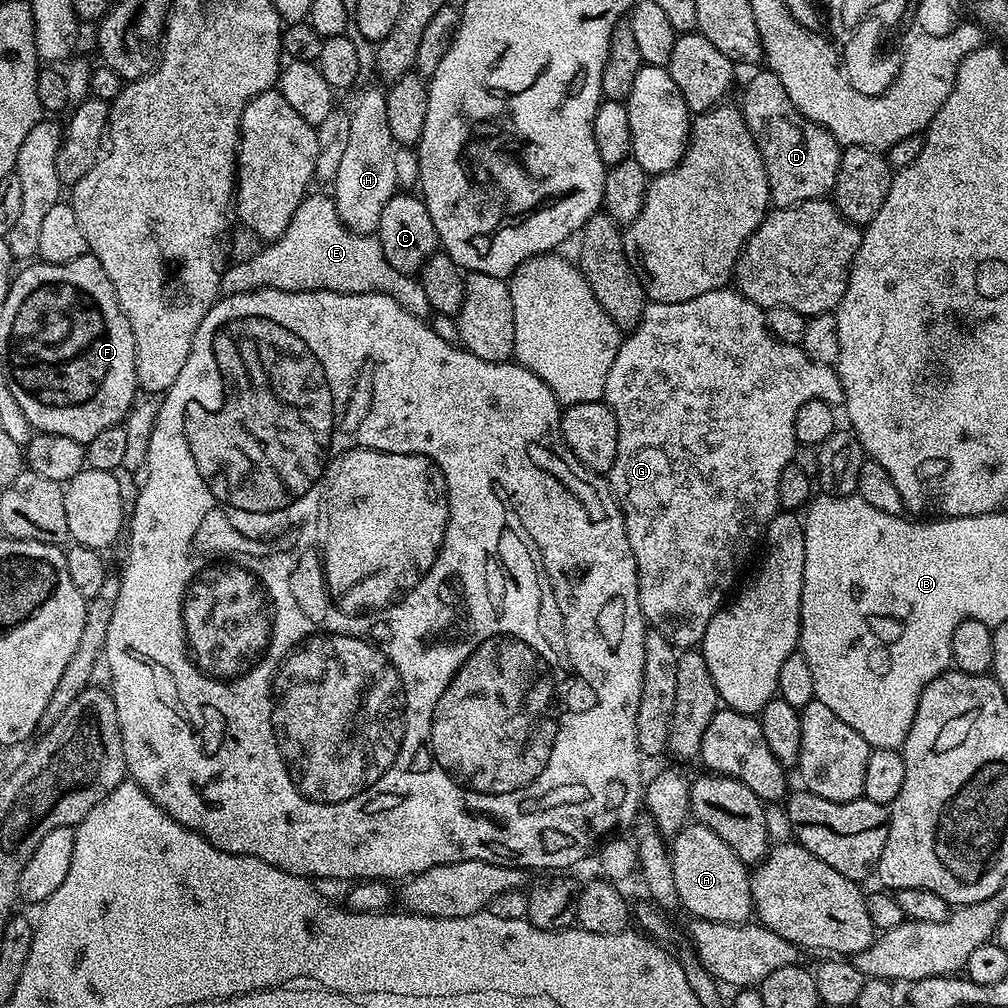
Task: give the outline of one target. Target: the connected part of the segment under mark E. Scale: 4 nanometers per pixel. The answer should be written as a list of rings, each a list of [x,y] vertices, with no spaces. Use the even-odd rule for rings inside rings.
[[[314,192],[305,195],[290,226],[286,226],[279,239],[261,247],[264,249],[257,256],[240,260],[237,264],[229,263],[225,267],[220,279],[221,293],[234,296],[259,288],[342,294],[381,292],[394,298],[402,310],[410,310],[421,318],[427,317],[432,307],[419,279],[402,270],[394,270],[394,266],[386,262],[386,254],[382,254],[382,246],[375,235],[347,228],[338,214],[335,199],[331,195],[323,196],[320,192]]]

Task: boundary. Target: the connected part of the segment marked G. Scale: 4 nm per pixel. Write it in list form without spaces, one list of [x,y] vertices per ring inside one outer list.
[[[728,286],[707,292],[698,298],[690,298],[686,302],[645,303],[640,321],[621,339],[620,349],[614,358],[614,366],[610,366],[610,374],[606,374],[604,387],[604,400],[618,422],[618,454],[614,458],[614,466],[606,473],[606,479],[608,485],[612,487],[616,503],[620,505],[620,513],[624,515],[626,534],[630,538],[630,550],[634,550],[638,598],[644,619],[655,631],[664,635],[677,650],[691,649],[703,640],[710,618],[714,618],[714,614],[733,591],[732,583],[736,580],[736,571],[747,562],[748,555],[752,552],[752,543],[759,536],[761,539],[765,535],[768,523],[774,519],[780,508],[778,480],[764,480],[764,464],[783,464],[786,467],[793,463],[798,447],[794,434],[794,414],[798,414],[798,406],[811,400],[825,400],[828,404],[836,406],[843,399],[840,375],[833,365],[814,362],[804,353],[800,344],[787,344],[773,336],[765,309],[759,308],[741,292]]]

